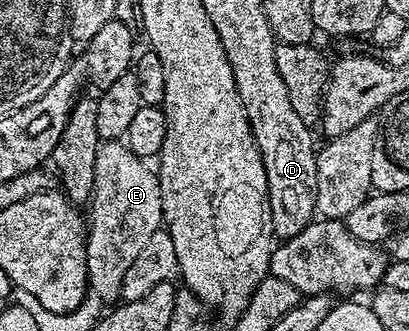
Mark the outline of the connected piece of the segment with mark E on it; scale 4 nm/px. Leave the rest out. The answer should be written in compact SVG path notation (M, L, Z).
M121 140L102 141L97 149L89 214L87 210L85 251L89 290L98 294L105 304L116 303L121 298L123 278L131 264L135 264L139 252L147 248L147 240L151 240L151 236L163 226L159 180L149 166L146 159L135 156L135 152L131 152Z

